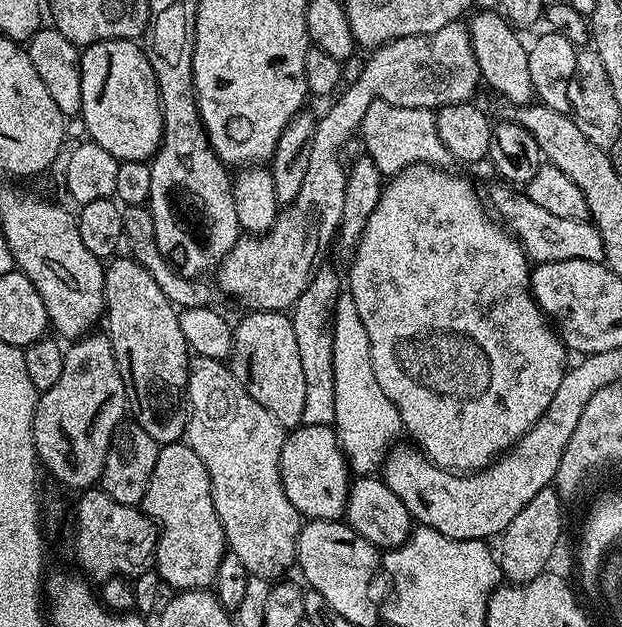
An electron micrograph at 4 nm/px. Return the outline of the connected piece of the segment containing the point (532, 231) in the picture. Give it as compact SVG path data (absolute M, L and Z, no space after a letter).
M507 184L500 185L491 190L490 209L494 217L521 243L523 251L527 253L532 263L561 260L604 261L603 240L597 227L590 221L565 220L562 216L553 216L553 212L545 212L545 208L537 208L537 204L533 204L533 200L529 200L526 193Z

